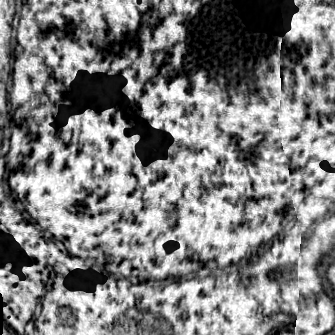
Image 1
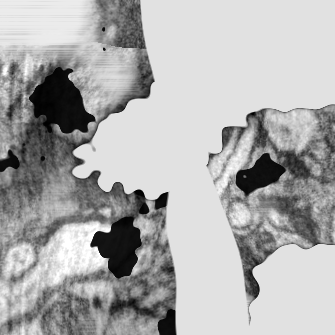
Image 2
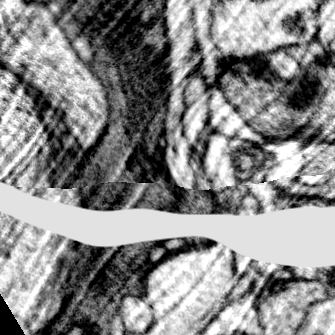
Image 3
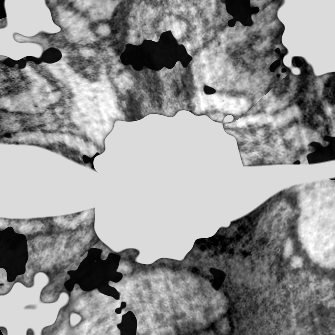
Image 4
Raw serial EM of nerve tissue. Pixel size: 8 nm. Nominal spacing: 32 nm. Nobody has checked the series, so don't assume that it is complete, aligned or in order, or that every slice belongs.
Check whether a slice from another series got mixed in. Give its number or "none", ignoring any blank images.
1

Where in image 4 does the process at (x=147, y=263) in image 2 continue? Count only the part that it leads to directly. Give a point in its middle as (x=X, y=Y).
(x=298, y=136)

